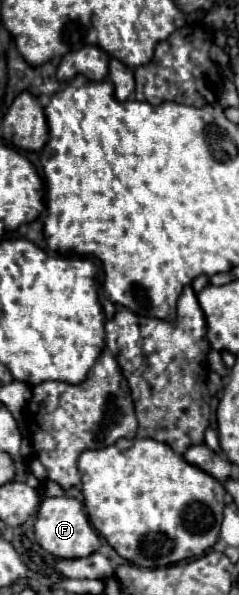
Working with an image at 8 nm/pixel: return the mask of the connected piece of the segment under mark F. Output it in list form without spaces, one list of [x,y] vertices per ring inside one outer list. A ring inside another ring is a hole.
[[[46,497],[38,509],[38,521],[34,525],[34,541],[42,551],[60,559],[80,559],[100,549],[100,535],[92,529],[84,515],[84,505],[74,497]]]

